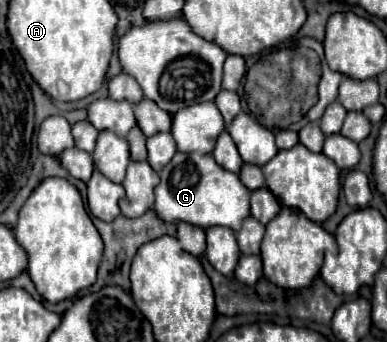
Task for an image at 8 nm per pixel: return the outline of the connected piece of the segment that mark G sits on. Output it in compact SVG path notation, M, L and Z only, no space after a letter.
M175 153L175 157L171 159L171 163L163 167L163 171L159 173L159 177L161 177L161 183L155 189L153 211L155 211L155 215L163 223L185 221L185 223L191 223L191 225L201 227L201 229L209 229L209 227L219 225L219 227L227 227L227 229L239 231L243 219L249 215L249 197L251 197L251 191L243 189L243 183L239 181L239 177L235 173L227 173L225 169L219 169L217 161L211 155Z

